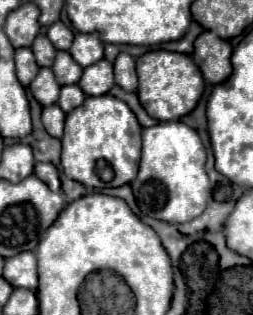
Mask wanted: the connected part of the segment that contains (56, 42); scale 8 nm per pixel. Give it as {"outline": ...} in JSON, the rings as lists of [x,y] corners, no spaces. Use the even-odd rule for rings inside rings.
{"outline":[[[55,22],[47,30],[47,38],[57,50],[69,50],[69,44],[73,42],[73,32],[63,22]]]}

